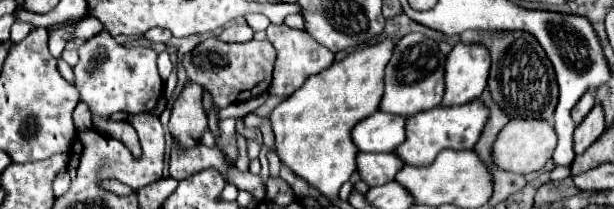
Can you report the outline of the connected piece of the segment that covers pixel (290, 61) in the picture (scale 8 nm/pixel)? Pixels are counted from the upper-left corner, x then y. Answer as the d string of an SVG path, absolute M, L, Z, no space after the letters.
M270 25L266 33L268 33L268 41L274 45L278 53L276 67L274 67L274 79L270 85L272 95L284 95L284 97L292 95L296 89L302 87L302 83L310 75L316 75L318 71L324 71L326 67L334 63L334 53L328 51L326 47L320 47L310 35L304 35L304 31L300 29L292 29L286 25Z

